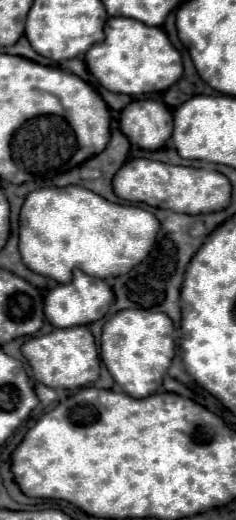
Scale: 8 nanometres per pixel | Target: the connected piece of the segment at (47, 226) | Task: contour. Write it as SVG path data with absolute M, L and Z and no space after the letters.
M64 186L64 188L40 188L26 196L26 202L20 212L20 254L24 264L42 276L54 278L60 284L72 280L74 270L82 270L88 276L110 278L122 276L138 266L150 252L156 242L160 222L154 214L136 208L108 202L96 192L82 186Z

